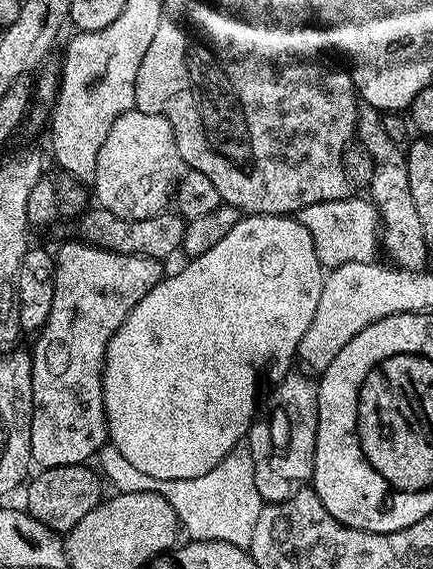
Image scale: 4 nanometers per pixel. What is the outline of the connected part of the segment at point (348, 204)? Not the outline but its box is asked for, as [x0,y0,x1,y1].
[299,196,381,271]

